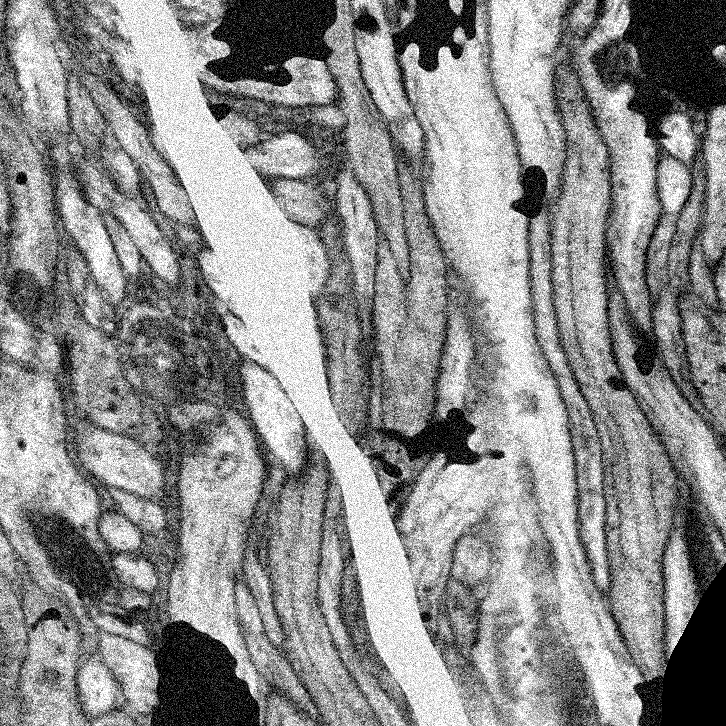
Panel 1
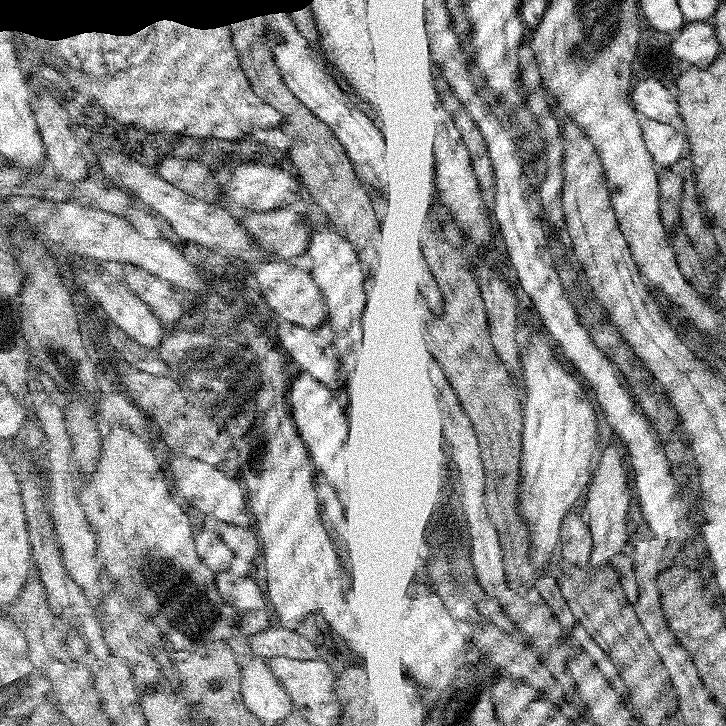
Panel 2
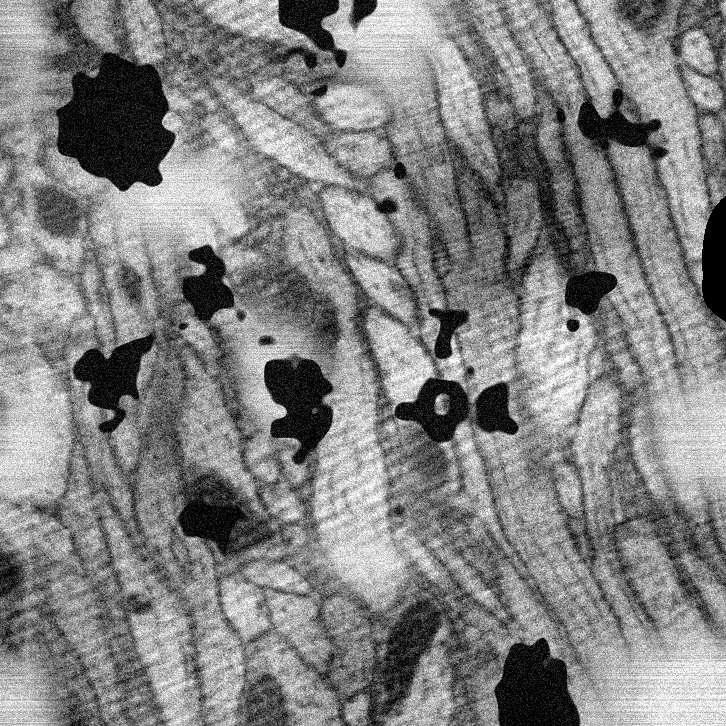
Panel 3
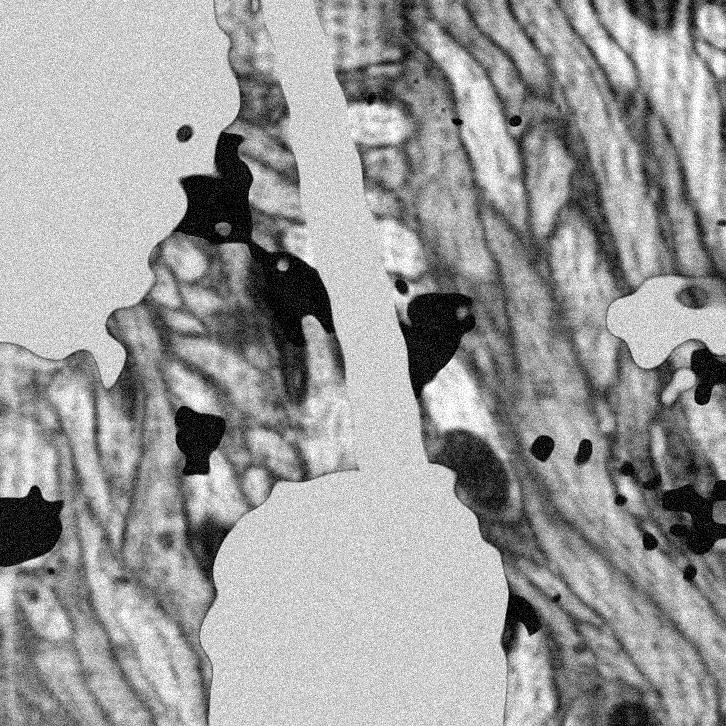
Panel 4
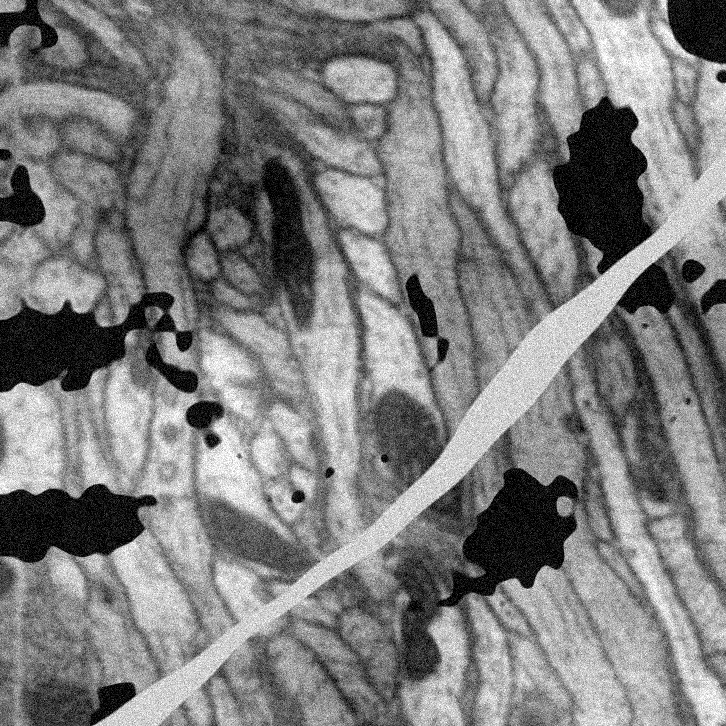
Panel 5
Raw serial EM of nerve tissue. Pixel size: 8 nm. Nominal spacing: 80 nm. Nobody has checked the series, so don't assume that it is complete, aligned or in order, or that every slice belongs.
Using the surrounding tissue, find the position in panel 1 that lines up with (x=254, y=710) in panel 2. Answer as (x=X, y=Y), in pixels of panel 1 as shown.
(x=88, y=683)

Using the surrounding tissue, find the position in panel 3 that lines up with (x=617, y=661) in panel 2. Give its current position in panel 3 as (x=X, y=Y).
(x=566, y=617)

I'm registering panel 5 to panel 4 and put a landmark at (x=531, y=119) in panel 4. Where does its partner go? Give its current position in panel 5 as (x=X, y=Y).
(x=496, y=90)

